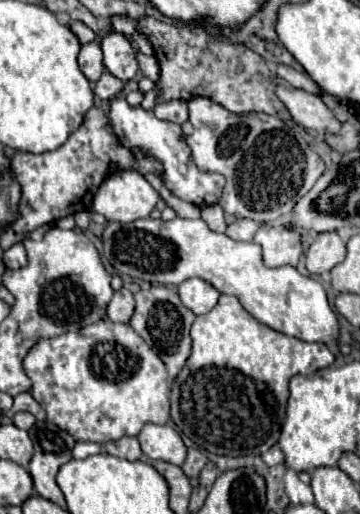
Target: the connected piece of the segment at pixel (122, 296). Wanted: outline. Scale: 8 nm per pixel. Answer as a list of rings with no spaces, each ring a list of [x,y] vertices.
[[[120,288],[114,292],[108,304],[108,318],[112,322],[128,322],[134,314],[134,296],[130,290]]]

